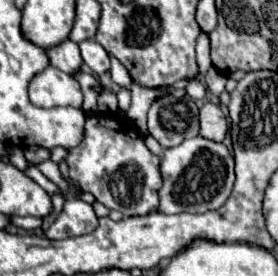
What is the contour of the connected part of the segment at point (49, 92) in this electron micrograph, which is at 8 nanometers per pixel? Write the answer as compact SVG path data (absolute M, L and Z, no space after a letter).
M48 65L44 71L36 73L28 85L30 101L38 107L58 107L58 105L72 105L82 107L82 91L80 85L64 71Z

